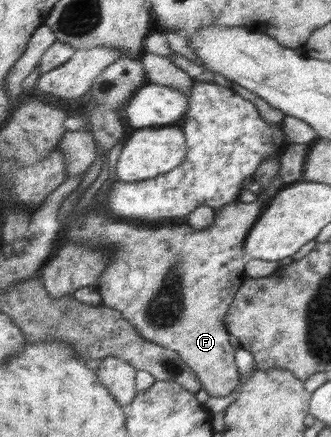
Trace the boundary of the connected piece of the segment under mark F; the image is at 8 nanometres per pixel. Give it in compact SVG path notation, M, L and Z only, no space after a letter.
M258 197L253 202L234 201L230 204L225 204L223 207L217 208L214 215L214 221L202 230L194 229L189 223L162 223L162 224L140 224L137 221L125 221L110 217L108 210L104 210L94 204L97 208L88 210L84 214L78 214L74 220L69 220L66 226L66 232L71 241L80 243L81 245L100 245L111 252L111 260L107 264L107 269L103 272L101 278L94 282L93 288L103 298L103 304L110 308L115 308L120 314L130 323L135 326L135 329L140 333L142 338L145 338L151 343L159 344L164 348L172 349L177 352L180 359L185 362L186 366L196 374L200 382L201 389L205 390L210 396L228 396L240 384L239 373L236 369L235 351L232 347L228 336L230 333L224 324L224 319L228 309L231 307L236 292L240 285L245 281L244 265L246 256L243 254L244 243L252 225L257 221L259 214L263 211L264 206L261 203L261 198Z

